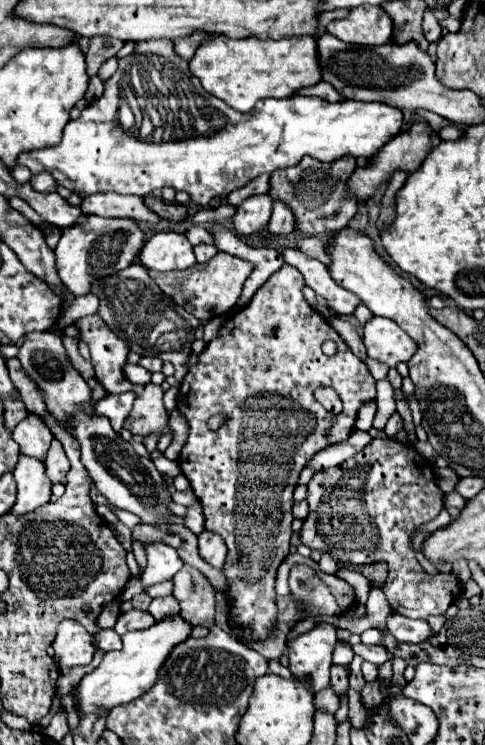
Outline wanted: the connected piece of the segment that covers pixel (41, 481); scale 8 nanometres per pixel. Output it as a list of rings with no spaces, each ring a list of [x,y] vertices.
[[[19,455],[17,467],[13,471],[17,481],[17,503],[11,513],[29,513],[51,499],[51,481],[45,475],[45,463],[27,455]]]

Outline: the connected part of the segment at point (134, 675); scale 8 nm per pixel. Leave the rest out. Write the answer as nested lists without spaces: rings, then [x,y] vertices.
[[[173,613],[173,615],[167,615],[165,619],[161,619],[159,623],[155,623],[153,627],[149,627],[149,629],[125,633],[121,637],[123,639],[123,649],[107,653],[103,657],[101,665],[93,673],[89,673],[81,679],[79,693],[77,693],[81,713],[99,713],[101,705],[111,709],[115,705],[129,703],[129,701],[141,697],[157,681],[159,669],[165,663],[165,659],[169,657],[169,653],[179,643],[185,643],[189,639],[191,631],[193,631],[193,625],[187,619],[183,619],[179,613]]]

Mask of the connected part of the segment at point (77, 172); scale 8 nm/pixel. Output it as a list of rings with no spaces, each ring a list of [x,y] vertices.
[[[149,39],[149,41],[137,41],[135,51],[129,61],[145,61],[149,59],[151,65],[157,67],[157,73],[161,75],[161,91],[165,91],[165,97],[169,99],[169,107],[173,113],[173,139],[165,143],[145,143],[131,133],[123,131],[119,123],[119,81],[113,77],[105,81],[105,91],[101,99],[95,99],[87,109],[81,111],[81,117],[75,121],[69,121],[63,133],[63,139],[55,147],[45,147],[37,151],[29,151],[21,155],[19,165],[27,165],[33,175],[47,171],[55,177],[59,185],[69,189],[71,193],[77,193],[81,197],[93,195],[93,193],[129,193],[129,195],[149,195],[155,189],[173,187],[175,191],[189,193],[191,201],[195,205],[207,207],[211,199],[219,197],[225,199],[231,191],[245,187],[251,179],[255,179],[261,173],[273,173],[275,169],[297,165],[305,155],[311,155],[315,159],[331,163],[333,159],[339,159],[341,155],[353,155],[353,157],[371,157],[375,155],[389,139],[393,139],[403,125],[403,115],[395,107],[385,107],[385,103],[365,103],[365,101],[341,101],[341,103],[329,103],[319,97],[293,97],[287,101],[281,99],[261,99],[251,113],[239,113],[231,107],[227,107],[221,99],[209,95],[201,83],[191,75],[189,61],[177,57],[173,49],[173,41],[165,39]]]

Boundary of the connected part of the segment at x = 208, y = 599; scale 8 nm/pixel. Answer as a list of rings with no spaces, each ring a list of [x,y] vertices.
[[[183,565],[173,577],[173,595],[181,605],[181,615],[193,625],[211,627],[215,621],[215,589],[207,577],[191,565]]]

